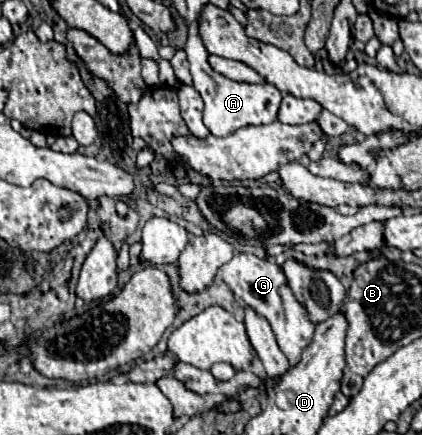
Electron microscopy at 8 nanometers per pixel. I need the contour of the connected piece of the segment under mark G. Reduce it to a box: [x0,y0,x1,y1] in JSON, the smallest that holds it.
[218,253,314,367]

